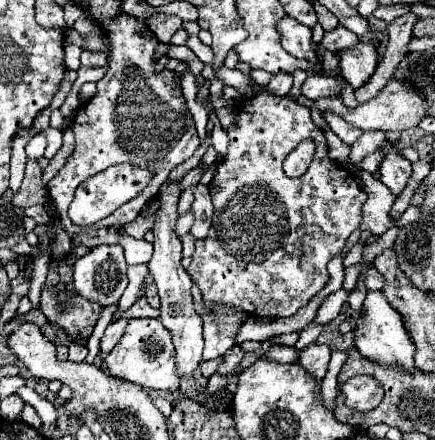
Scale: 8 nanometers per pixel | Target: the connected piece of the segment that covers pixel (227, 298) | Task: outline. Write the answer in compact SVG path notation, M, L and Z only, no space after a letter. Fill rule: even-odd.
M260 93L252 99L244 99L236 109L238 119L232 125L234 129L226 131L230 137L228 153L216 163L216 175L208 185L214 203L212 227L204 239L196 241L188 275L200 285L206 307L216 309L228 305L258 317L290 317L308 305L330 281L326 263L342 253L346 239L360 227L360 209L366 201L366 193L350 171L328 157L326 137L312 123L308 107L292 99ZM304 139L316 143L314 161L300 179L288 179L282 171L282 163Z

